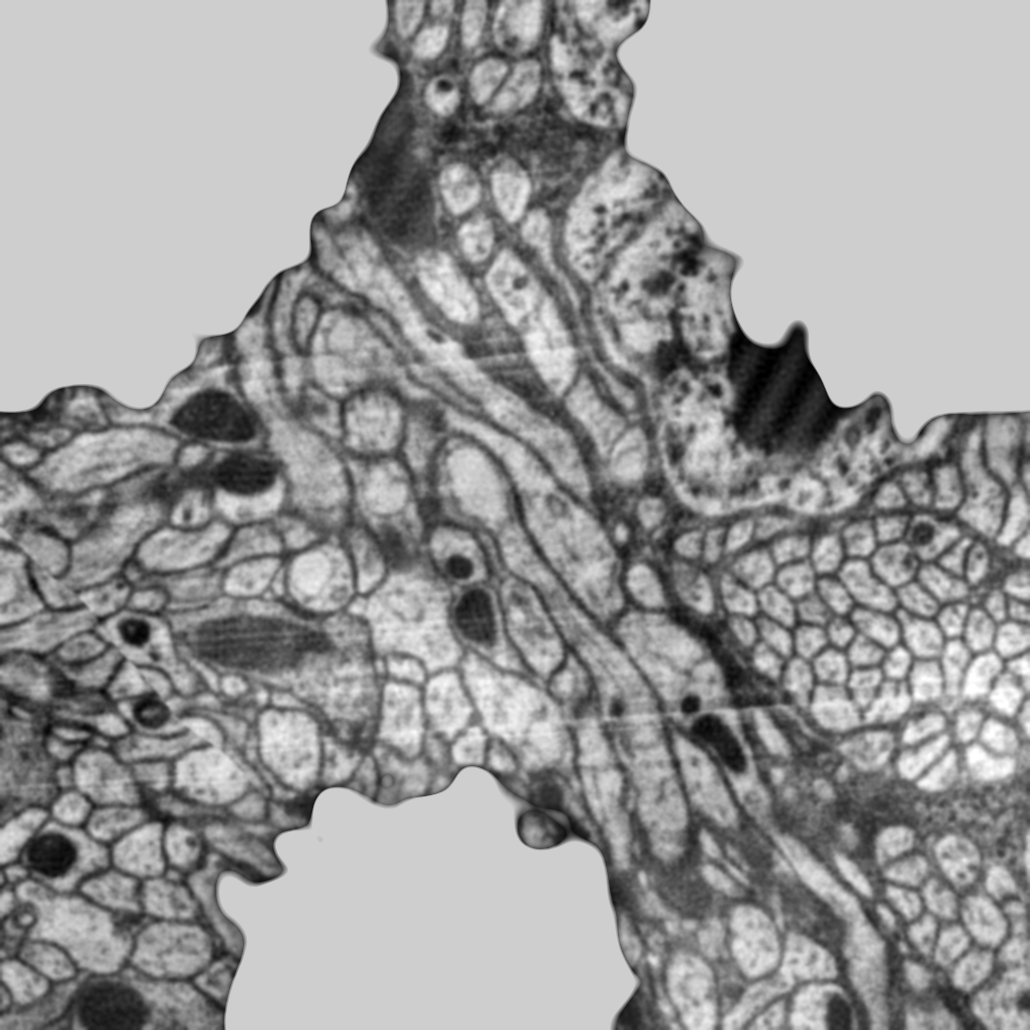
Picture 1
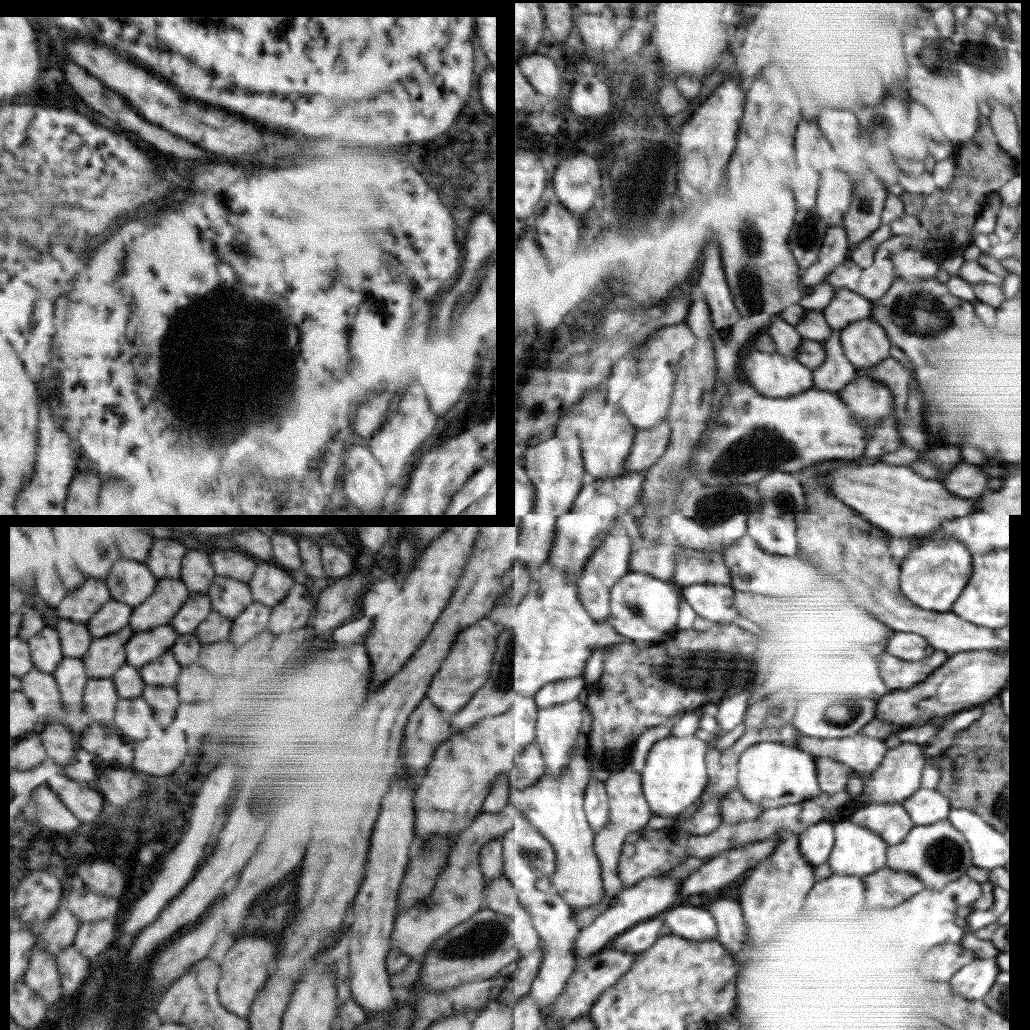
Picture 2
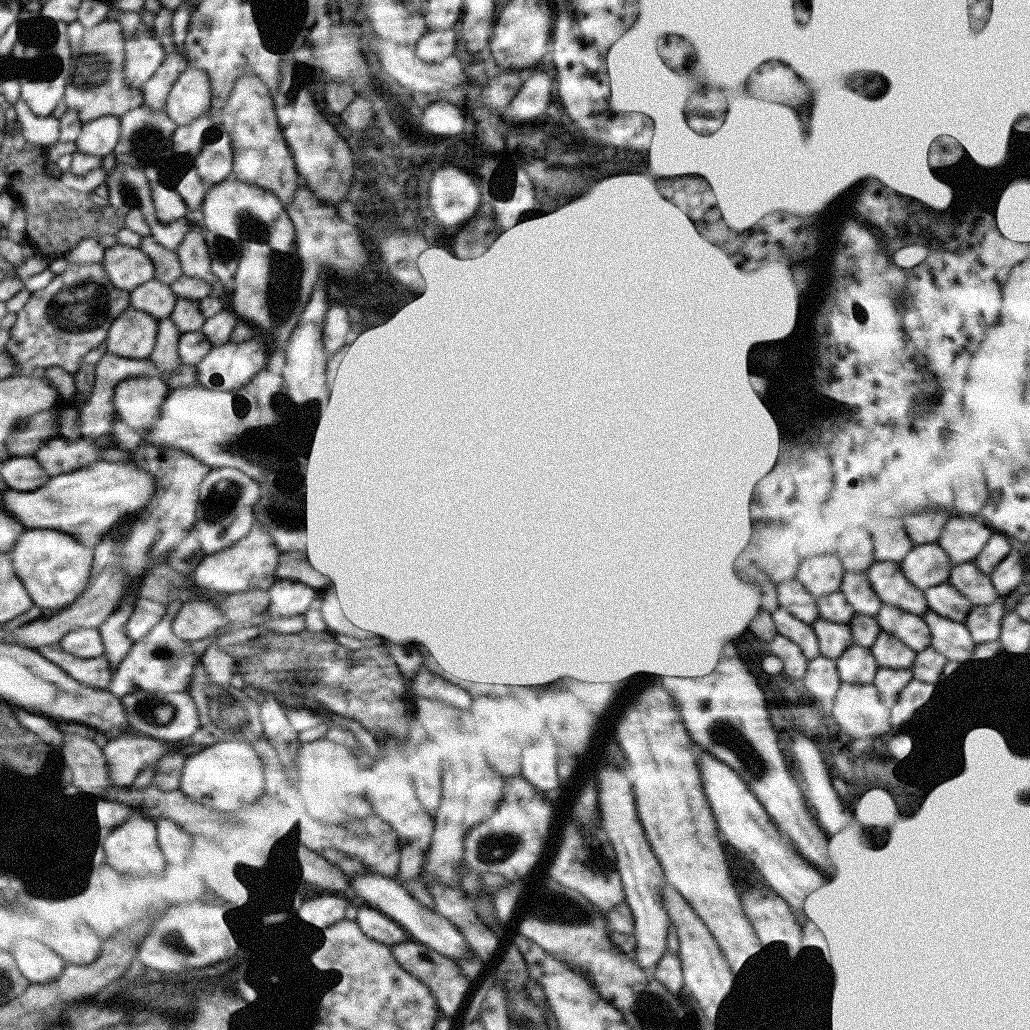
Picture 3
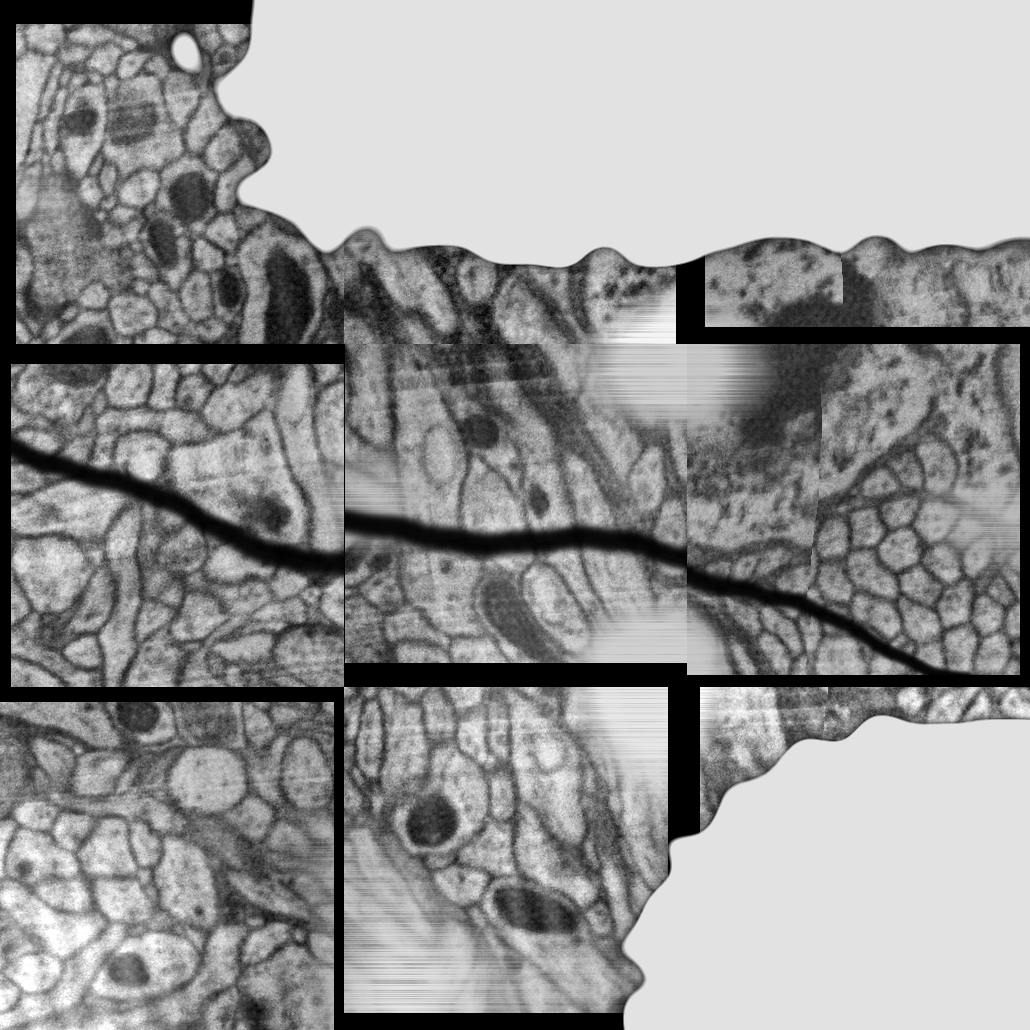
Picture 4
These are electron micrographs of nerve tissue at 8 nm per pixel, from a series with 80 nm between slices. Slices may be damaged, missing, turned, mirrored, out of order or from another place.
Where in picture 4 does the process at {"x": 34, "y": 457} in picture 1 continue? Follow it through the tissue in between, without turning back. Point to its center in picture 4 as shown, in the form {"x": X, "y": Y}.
{"x": 23, "y": 477}

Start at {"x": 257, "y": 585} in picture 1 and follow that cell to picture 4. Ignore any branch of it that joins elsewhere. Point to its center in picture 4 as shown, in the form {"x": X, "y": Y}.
{"x": 288, "y": 582}

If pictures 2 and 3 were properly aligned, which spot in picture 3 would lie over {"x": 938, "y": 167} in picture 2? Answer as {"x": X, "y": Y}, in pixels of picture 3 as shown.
{"x": 59, "y": 171}

